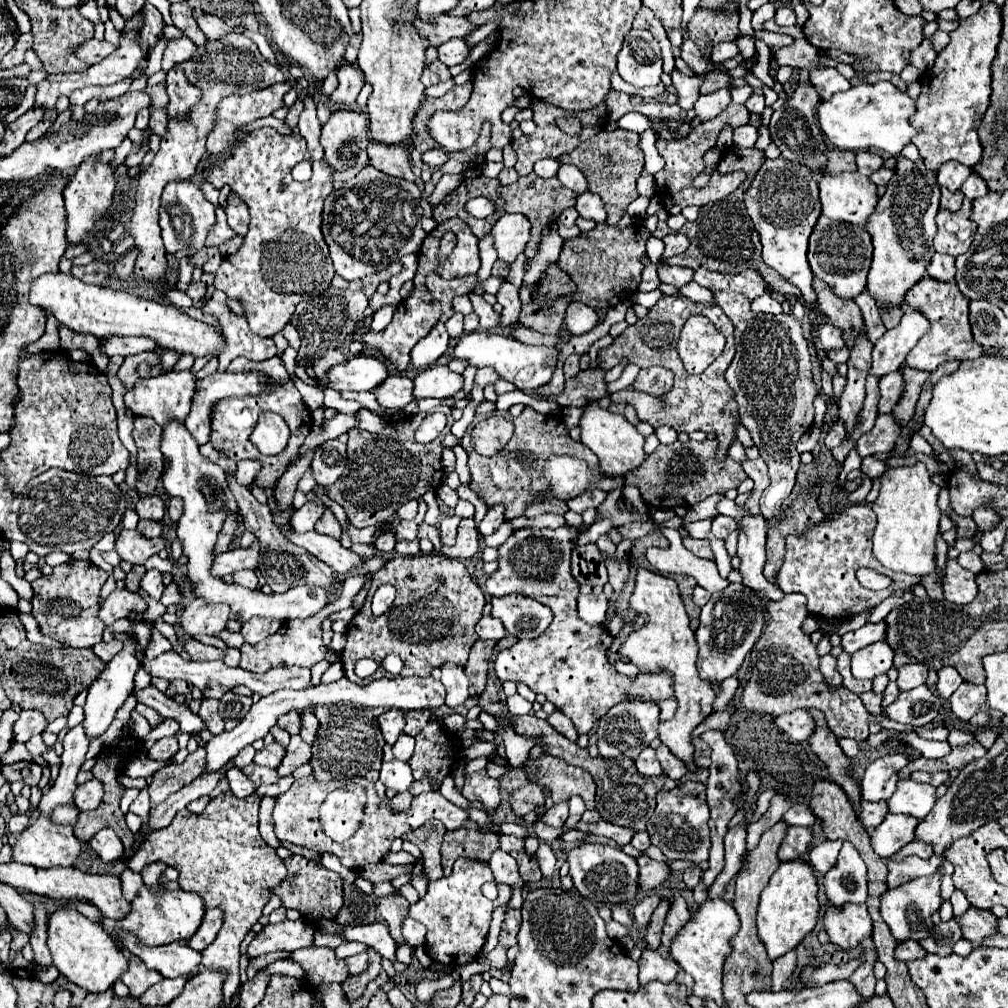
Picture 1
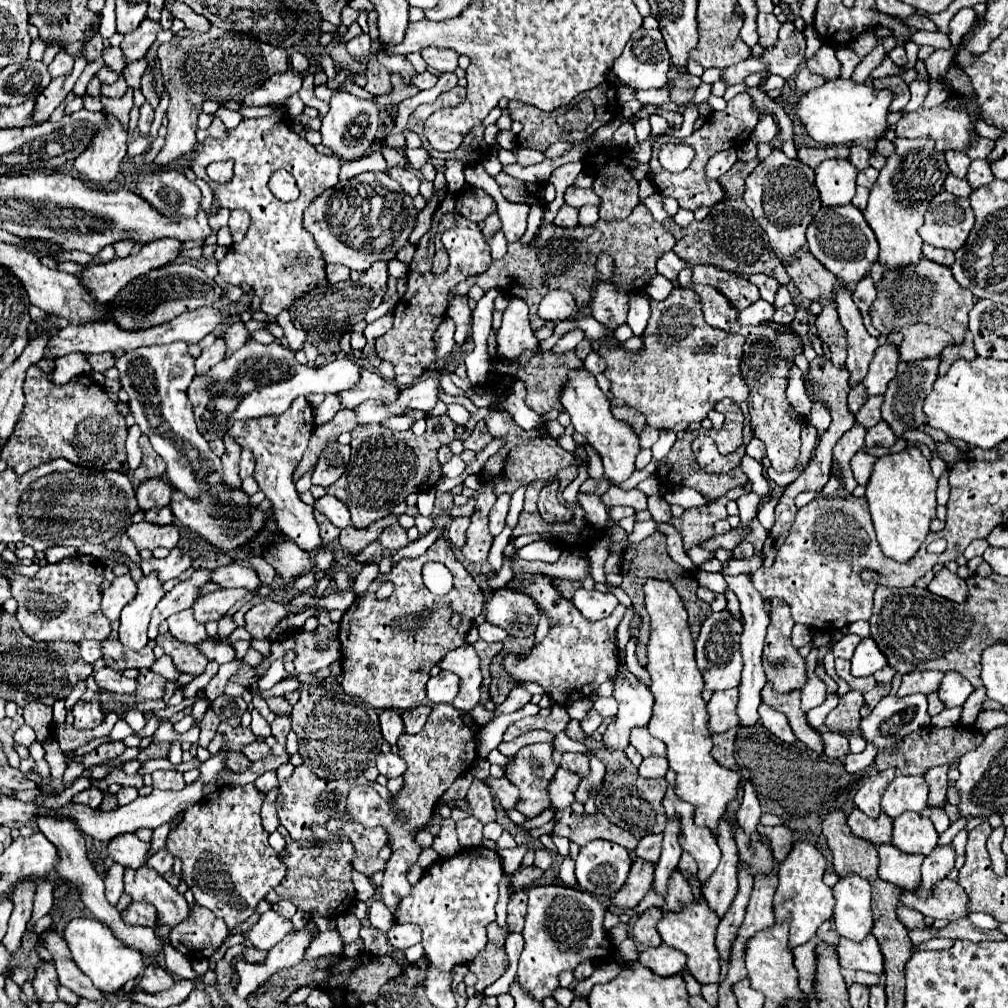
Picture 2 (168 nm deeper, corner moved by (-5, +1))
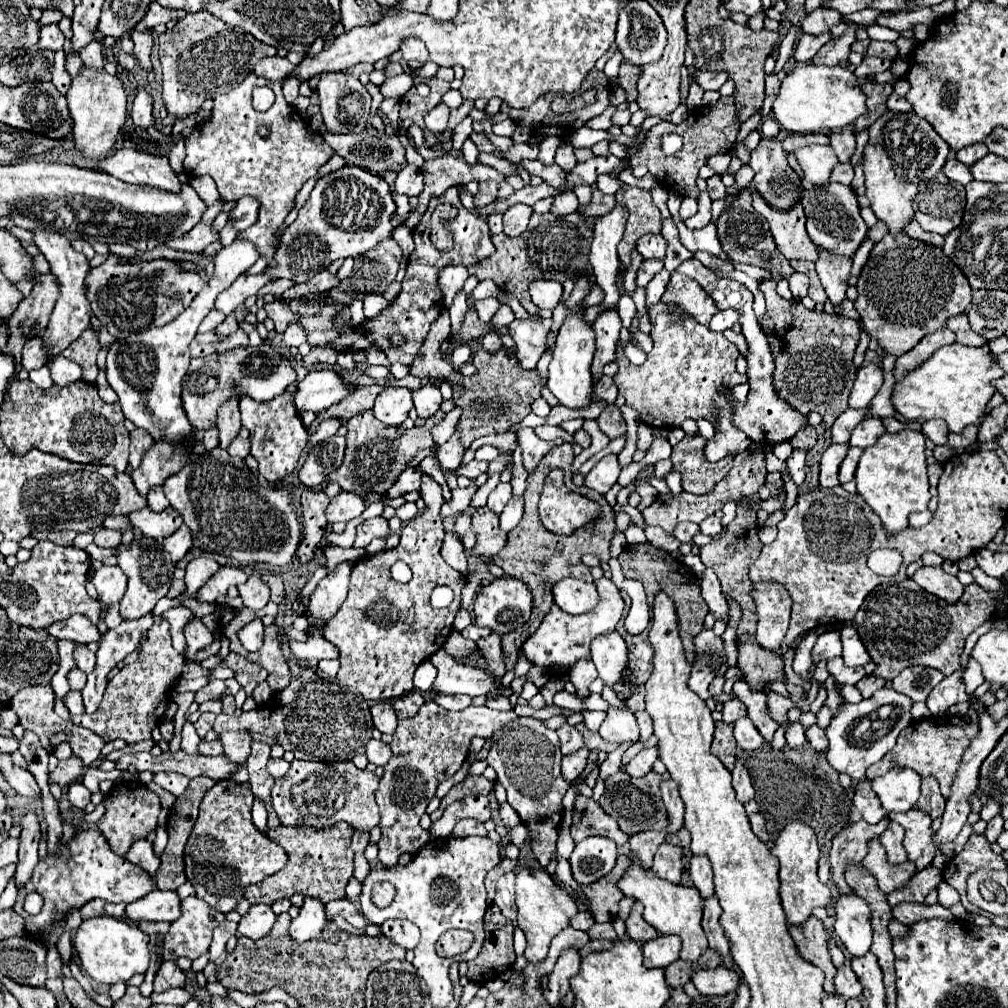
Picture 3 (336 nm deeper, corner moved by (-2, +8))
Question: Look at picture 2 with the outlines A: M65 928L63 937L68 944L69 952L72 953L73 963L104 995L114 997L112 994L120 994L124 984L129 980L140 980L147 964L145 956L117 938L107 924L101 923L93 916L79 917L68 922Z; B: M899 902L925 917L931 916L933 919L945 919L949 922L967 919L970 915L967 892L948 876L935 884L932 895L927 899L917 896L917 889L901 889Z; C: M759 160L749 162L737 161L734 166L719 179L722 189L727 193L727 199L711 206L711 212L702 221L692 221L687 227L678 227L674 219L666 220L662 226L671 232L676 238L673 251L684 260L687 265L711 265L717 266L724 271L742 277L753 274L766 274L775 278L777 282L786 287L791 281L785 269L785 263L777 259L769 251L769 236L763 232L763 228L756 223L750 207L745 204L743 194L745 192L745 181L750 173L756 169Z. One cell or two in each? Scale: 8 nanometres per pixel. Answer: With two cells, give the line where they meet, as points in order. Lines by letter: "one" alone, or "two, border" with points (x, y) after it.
A: one
B: one
C: one

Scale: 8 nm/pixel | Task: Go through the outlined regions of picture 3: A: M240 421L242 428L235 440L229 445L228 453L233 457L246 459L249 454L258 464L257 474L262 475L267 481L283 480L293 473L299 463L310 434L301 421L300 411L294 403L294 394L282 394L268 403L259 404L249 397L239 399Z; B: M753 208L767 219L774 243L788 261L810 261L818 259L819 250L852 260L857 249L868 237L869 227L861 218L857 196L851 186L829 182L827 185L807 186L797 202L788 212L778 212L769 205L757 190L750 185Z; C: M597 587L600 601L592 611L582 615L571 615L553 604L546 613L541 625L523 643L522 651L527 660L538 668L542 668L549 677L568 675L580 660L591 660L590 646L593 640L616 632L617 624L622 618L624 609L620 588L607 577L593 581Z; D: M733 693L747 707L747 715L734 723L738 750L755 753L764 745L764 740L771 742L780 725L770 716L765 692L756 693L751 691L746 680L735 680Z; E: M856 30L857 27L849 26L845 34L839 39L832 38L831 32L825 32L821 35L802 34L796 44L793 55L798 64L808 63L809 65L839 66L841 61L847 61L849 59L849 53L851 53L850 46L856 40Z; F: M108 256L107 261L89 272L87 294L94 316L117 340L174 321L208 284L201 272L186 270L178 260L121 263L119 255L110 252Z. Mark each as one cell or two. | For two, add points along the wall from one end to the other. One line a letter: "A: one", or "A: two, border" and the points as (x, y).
A: two, border (242, 428), (244, 427), (248, 430), (250, 453)
B: two, border (800, 202), (805, 216), (805, 230), (808, 238), (819, 249)
C: one
D: two, border (748, 713), (757, 731), (764, 739)
E: two, border (832, 38), (819, 50), (808, 62)
F: one

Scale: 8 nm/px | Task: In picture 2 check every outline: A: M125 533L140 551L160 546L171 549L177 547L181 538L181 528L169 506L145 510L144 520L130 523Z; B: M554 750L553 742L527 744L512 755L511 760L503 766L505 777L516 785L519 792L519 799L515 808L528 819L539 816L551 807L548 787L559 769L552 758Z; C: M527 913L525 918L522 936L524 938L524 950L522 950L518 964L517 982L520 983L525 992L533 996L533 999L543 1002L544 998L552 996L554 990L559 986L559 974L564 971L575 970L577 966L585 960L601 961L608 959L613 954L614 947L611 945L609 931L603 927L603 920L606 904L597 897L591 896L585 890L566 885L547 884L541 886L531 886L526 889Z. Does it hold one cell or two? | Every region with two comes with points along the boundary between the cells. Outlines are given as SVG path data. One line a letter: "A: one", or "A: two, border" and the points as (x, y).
A: two, border (144, 520), (157, 525), (174, 522)
B: one
C: one

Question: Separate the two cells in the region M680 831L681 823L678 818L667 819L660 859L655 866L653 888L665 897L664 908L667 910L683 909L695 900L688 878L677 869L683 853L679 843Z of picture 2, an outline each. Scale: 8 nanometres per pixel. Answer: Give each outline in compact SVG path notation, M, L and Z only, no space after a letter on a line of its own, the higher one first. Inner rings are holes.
M678 818L667 819L666 827L663 831L663 842L660 859L655 866L655 878L653 888L655 892L667 896L667 885L669 876L677 869L680 857L683 853L680 847L679 837L681 823Z
M675 869L669 876L667 885L667 896L665 896L665 909L679 910L683 909L687 904L693 904L694 895L688 884L688 878Z

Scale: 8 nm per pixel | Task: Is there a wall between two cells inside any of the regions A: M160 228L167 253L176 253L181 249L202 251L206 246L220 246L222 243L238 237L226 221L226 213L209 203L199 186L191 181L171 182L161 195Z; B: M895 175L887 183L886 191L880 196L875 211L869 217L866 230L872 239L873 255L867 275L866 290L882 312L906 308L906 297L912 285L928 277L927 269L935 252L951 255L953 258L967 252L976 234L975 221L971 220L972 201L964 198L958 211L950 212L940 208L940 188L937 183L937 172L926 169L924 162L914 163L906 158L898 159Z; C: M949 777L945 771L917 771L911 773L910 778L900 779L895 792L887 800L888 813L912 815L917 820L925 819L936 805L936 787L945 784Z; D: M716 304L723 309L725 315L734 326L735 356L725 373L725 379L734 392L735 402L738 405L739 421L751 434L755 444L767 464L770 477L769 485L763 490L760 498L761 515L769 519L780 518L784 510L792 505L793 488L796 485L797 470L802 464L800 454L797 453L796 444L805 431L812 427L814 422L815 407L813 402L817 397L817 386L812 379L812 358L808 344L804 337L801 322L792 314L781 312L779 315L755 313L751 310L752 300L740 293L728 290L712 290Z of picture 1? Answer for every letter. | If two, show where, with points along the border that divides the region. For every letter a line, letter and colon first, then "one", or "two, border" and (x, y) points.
A: two, border (216, 208), (216, 222), (206, 236), (204, 241), (206, 245)
B: two, border (939, 207), (934, 217), (936, 230), (932, 239), (932, 247), (936, 251)
C: two, border (909, 778), (931, 784), (935, 787)
D: one

